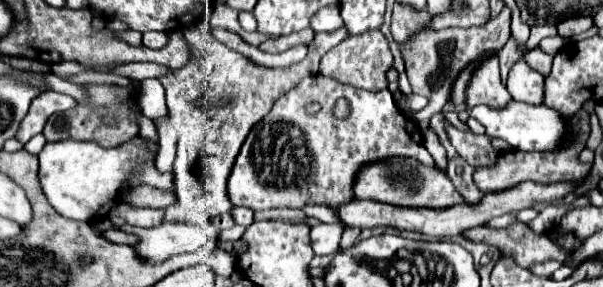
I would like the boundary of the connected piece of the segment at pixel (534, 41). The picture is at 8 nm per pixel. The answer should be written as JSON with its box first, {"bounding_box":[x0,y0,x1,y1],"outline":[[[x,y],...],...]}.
{"bounding_box":[526,25,558,49],"outline":[[[534,25],[534,27],[530,27],[530,39],[528,39],[526,47],[534,49],[534,47],[538,47],[540,39],[554,37],[554,35],[558,35],[558,31],[556,31],[554,25]]]}

